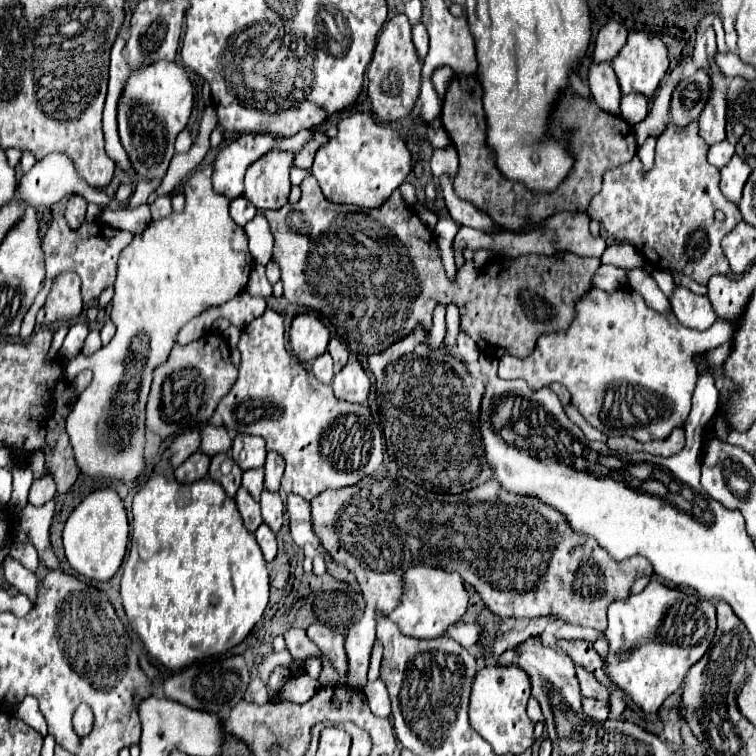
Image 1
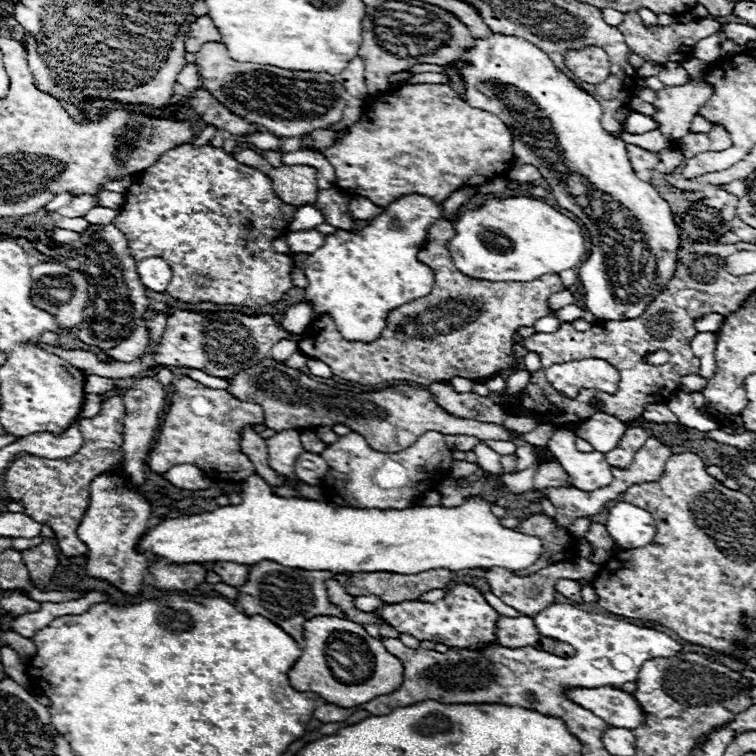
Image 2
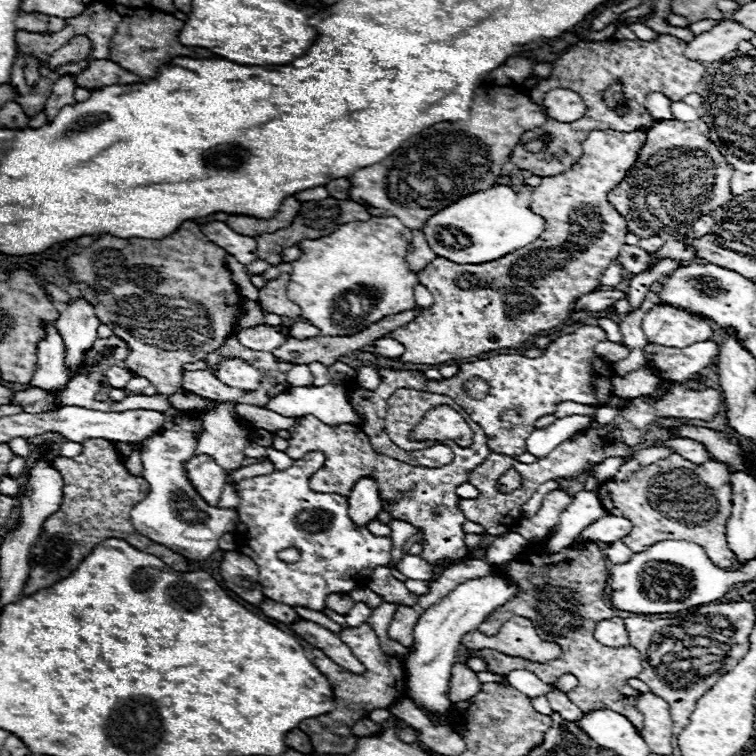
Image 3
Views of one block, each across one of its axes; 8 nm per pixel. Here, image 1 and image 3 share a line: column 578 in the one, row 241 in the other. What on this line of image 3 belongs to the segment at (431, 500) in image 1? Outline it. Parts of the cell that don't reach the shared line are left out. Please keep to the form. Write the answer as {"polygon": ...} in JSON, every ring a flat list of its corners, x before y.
{"polygon":[[638,130,590,132,582,142,582,156,576,160,576,164,562,174,542,178,542,184,534,188,530,210,546,220,546,230,538,240,534,240,534,244,486,264,454,264,440,256,426,264,420,272,420,282,434,296,434,306,414,322,390,332,390,338,404,346,400,360,412,364,442,364,448,360,478,356,490,350,518,350,524,346,524,342,532,340,534,334,564,324,572,316,576,300,582,294,600,288,598,276,612,264,612,260,618,260,620,248,626,244,624,238,628,234,628,224,608,202,608,192,624,180,644,142,646,134]]}

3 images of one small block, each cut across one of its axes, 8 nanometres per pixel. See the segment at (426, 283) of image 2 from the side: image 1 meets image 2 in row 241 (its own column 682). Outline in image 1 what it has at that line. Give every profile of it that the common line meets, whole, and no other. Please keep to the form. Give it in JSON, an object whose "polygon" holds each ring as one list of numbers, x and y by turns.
{"polygon":[[600,288,590,290,576,304,576,318,566,332,544,334,536,350,528,358,502,356,498,376,500,378,524,378,532,388,544,388,552,382,560,382,570,390,572,404,578,412,598,430,610,434,622,434,648,442,654,438,666,438,670,430,682,427,692,406,692,394,698,382,694,358,704,350,722,346,732,338,732,322,716,320,710,330,698,332,682,326,674,316,664,316,648,308,640,294,630,288,620,288,608,294]]}

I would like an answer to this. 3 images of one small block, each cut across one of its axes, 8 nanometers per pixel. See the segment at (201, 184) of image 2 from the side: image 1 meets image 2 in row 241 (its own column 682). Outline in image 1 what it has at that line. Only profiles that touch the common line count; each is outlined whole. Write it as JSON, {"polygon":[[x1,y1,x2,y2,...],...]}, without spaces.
{"polygon":[[692,122,684,128,668,124,664,134,660,134,656,142,656,158,652,170,644,172,638,156,634,156,628,164,612,168,604,174,602,190,592,198,588,206,588,214,592,220,604,224,610,238,620,242,630,242,640,250,644,260,652,268,676,270,696,280,698,284,706,284,714,274,728,274,728,260,720,248,722,238,734,230,734,226,742,220,742,214,736,204,728,202,720,188,720,170,708,164,708,146,698,136,698,124]]}

